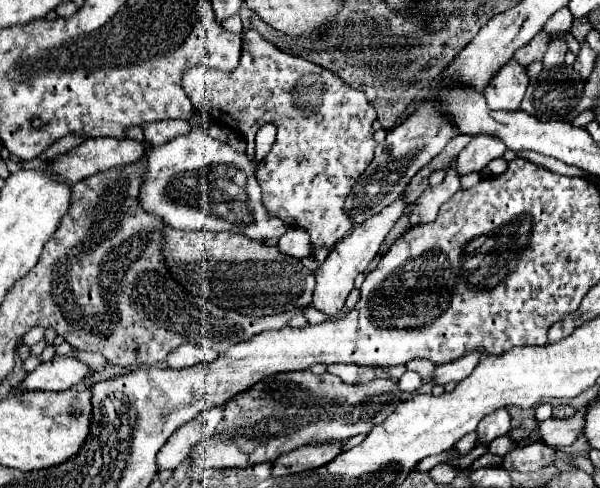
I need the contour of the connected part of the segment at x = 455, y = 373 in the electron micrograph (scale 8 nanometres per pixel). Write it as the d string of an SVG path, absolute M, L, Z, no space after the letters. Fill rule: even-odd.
M481 352L475 354L467 354L465 358L459 358L455 362L437 366L435 370L435 384L447 384L447 382L461 382L463 378L467 378L467 374L471 374L471 370L475 370L475 366L479 364Z

